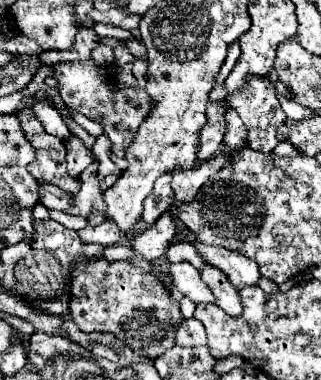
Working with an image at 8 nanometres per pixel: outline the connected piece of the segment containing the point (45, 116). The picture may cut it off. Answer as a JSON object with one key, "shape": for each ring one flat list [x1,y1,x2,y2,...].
{"shape":[[34,96,34,98,32,98,32,110,34,110,36,118,42,122,44,130,46,130,48,134,58,136,60,140,68,140,68,138,72,136,72,132,68,130,66,122,64,122,62,116,60,116,60,112,58,112,46,98,40,100,40,98]]}

